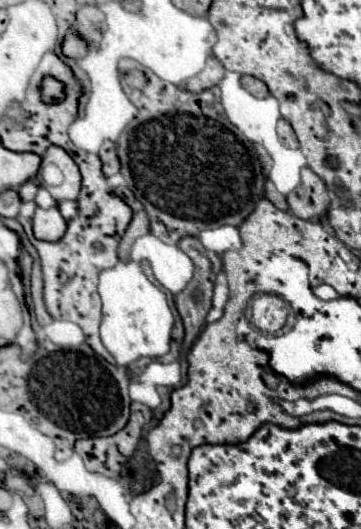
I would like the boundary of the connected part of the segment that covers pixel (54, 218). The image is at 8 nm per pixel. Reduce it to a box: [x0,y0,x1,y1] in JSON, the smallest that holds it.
[32,207,66,241]

